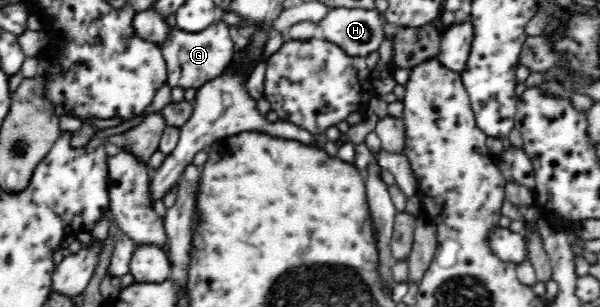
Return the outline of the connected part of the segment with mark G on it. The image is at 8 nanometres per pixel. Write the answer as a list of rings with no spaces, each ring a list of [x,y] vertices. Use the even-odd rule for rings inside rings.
[[[221,19],[199,33],[189,33],[177,27],[169,31],[165,41],[159,44],[168,70],[168,84],[171,88],[199,90],[205,83],[219,79],[235,61],[235,43],[227,24]]]

